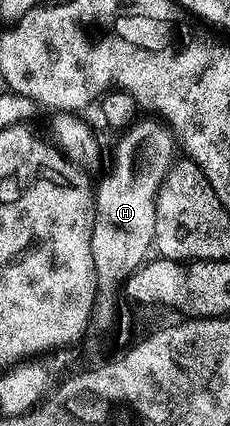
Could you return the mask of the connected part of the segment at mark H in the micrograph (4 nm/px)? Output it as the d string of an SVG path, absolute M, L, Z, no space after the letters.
M159 119L140 120L129 123L123 129L124 137L116 144L112 152L112 165L108 173L101 178L100 184L95 185L96 217L90 238L90 250L94 254L96 279L101 285L108 284L111 280L119 281L136 271L141 264L149 259L150 249L154 244L154 222L156 221L156 195L164 175L172 167L178 156L178 141L171 128Z

